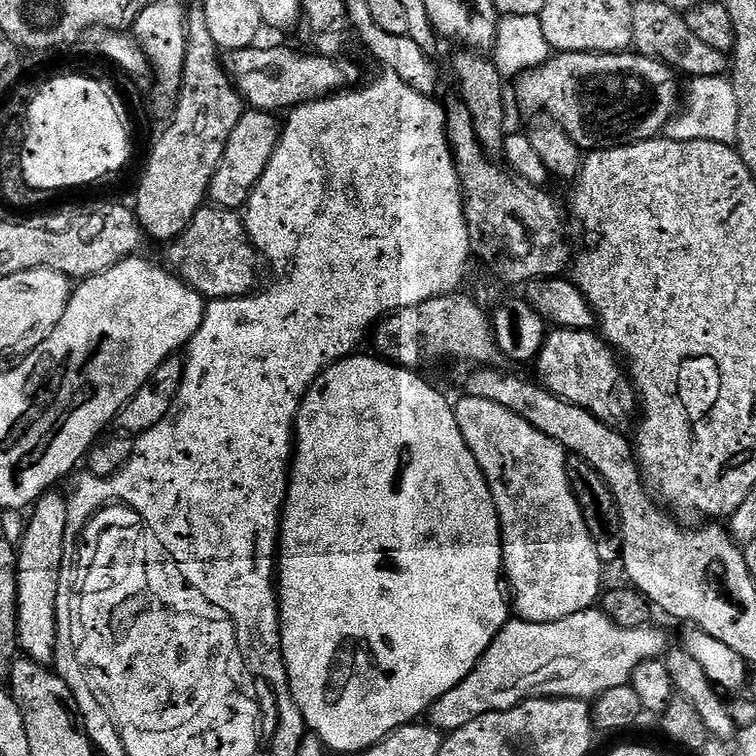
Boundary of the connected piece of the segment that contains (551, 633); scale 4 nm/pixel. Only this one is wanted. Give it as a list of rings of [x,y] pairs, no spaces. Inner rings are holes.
[[[596,606],[545,624],[509,619],[475,670],[432,705],[431,727],[444,734],[457,732],[487,712],[519,708],[531,701],[531,696],[588,698],[584,696],[595,697],[615,687],[631,685],[633,674],[643,664],[659,661],[670,648],[658,629],[648,627],[623,628]]]

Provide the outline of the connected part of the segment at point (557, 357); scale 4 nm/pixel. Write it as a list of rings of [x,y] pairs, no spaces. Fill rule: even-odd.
[[[556,328],[549,331],[538,357],[539,379],[555,396],[590,410],[602,422],[620,426],[635,408],[637,411],[638,396],[617,353],[593,332],[583,328]]]

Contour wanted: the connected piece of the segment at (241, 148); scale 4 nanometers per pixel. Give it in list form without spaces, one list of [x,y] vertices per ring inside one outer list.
[[[248,110],[238,122],[238,126],[234,126],[234,134],[230,134],[230,142],[226,146],[222,162],[208,187],[211,203],[215,207],[240,210],[247,205],[254,186],[262,178],[280,141],[282,124],[276,119],[277,117],[270,112]]]

